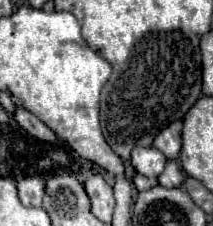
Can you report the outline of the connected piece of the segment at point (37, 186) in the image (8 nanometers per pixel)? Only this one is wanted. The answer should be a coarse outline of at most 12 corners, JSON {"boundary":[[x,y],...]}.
{"boundary":[[22,178],[18,196],[24,206],[42,206],[44,180]]}

